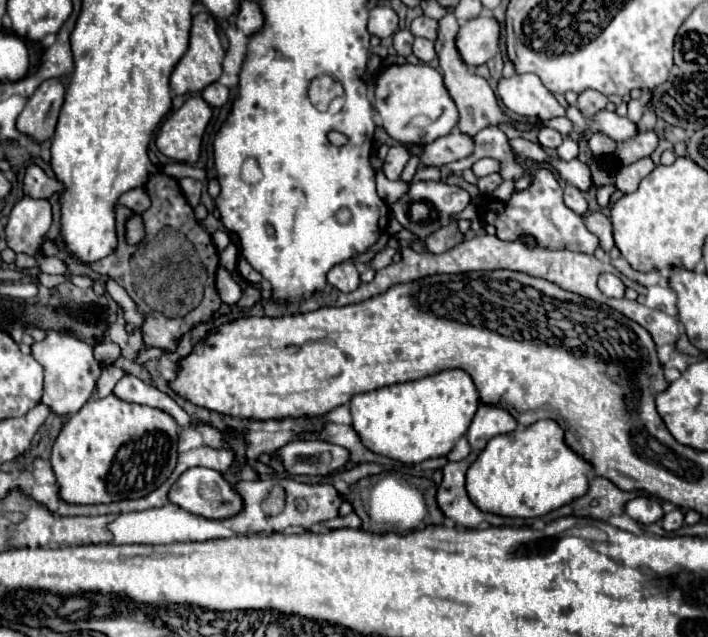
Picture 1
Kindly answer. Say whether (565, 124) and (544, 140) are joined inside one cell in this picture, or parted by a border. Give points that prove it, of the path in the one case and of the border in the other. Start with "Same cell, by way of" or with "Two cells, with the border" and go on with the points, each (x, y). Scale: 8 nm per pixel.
Two cells, with the border (539, 128), (554, 128), (555, 130), (561, 132), (561, 134), (563, 134), (564, 137)

